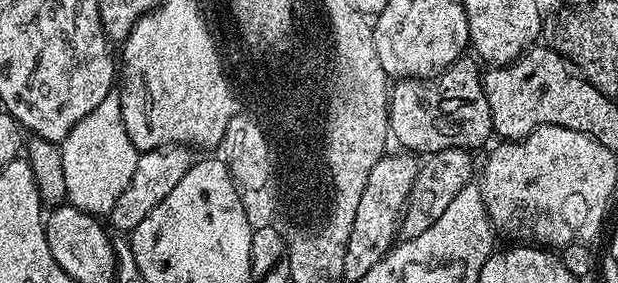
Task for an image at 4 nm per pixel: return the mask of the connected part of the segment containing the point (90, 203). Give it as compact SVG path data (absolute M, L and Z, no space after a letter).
M111 94L96 106L96 110L92 110L92 114L80 118L60 147L66 200L73 208L99 218L105 217L112 206L116 206L116 198L128 190L128 182L132 182L132 173L140 155L138 148L132 146L132 138L128 138L128 130L124 130L121 95Z

